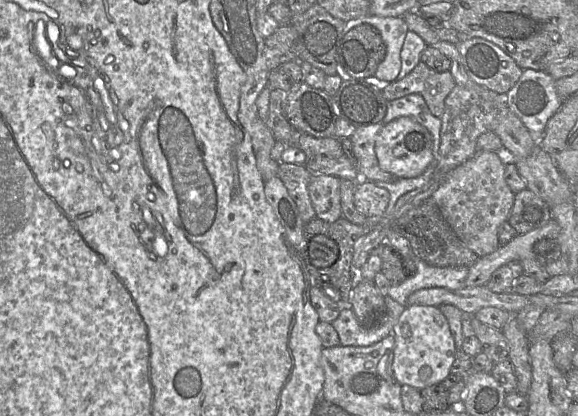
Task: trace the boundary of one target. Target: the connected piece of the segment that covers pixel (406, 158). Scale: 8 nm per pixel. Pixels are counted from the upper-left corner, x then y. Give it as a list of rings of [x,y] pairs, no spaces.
[[[400,117],[383,126],[375,140],[375,152],[382,170],[396,179],[421,175],[433,162],[433,139],[430,132],[409,117]]]

